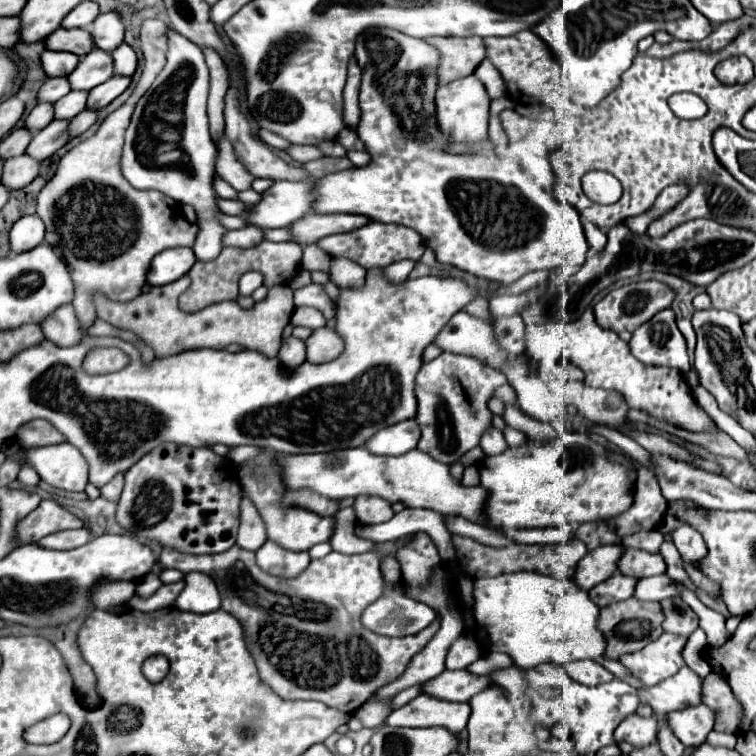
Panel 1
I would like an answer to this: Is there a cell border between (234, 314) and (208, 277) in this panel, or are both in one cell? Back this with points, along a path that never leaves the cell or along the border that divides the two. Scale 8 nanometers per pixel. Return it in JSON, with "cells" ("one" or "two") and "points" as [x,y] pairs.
{"cells":"two","points":[[188,275],[190,286],[178,299],[179,308],[183,312],[197,313],[213,304],[236,300]]}

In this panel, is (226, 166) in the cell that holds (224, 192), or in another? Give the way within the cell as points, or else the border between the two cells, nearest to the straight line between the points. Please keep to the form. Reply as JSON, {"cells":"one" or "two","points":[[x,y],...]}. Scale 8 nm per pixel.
{"cells":"two","points":[[216,173],[218,173],[218,175],[221,176],[223,180],[226,180],[226,183],[229,183],[238,193]]}

